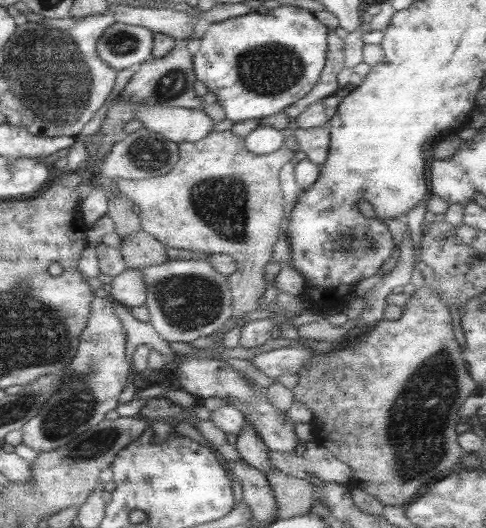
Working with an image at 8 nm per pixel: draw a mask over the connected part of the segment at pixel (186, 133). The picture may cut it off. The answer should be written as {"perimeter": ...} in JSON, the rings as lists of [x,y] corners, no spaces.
{"perimeter":[[[145,105],[133,109],[133,119],[174,143],[195,142],[213,131],[214,122],[203,109]]]}

